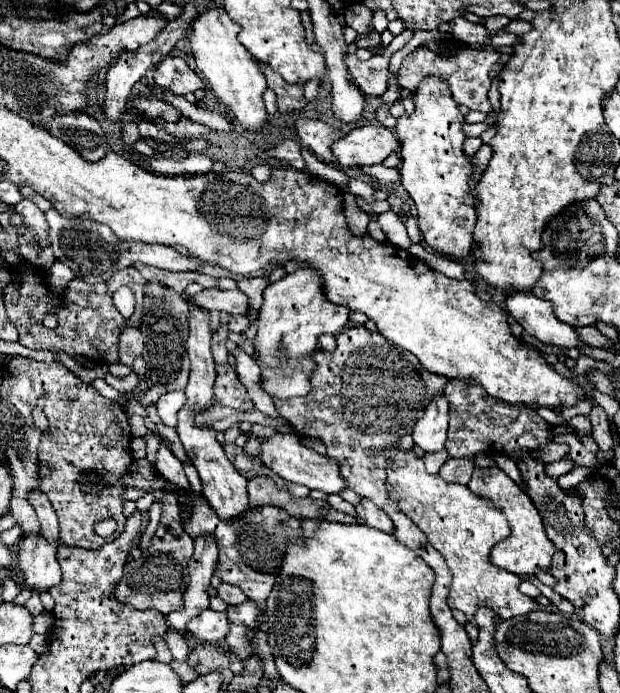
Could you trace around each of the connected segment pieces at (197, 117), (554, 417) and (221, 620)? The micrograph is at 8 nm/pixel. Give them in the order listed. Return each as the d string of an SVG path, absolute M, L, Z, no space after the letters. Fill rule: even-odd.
M167 90L161 92L161 94L163 94L163 98L165 98L169 104L173 104L185 118L189 118L191 122L203 124L209 132L215 132L215 130L227 130L227 132L229 132L229 130L233 130L233 124L231 124L225 116L221 116L219 112L215 112L215 110L201 110L201 108L197 108L195 104L187 102L185 96L167 94Z
M537 408L536 412L549 424L568 425L569 423L559 413L555 410L551 410L550 408Z
M203 610L197 618L189 622L189 632L205 642L219 642L229 634L229 620L225 612Z

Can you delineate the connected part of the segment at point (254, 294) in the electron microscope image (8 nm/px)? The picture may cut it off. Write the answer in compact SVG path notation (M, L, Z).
M243 278L237 282L237 288L249 298L249 314L247 314L247 320L249 322L255 322L255 314L261 306L261 300L263 300L263 290L267 288L267 278Z

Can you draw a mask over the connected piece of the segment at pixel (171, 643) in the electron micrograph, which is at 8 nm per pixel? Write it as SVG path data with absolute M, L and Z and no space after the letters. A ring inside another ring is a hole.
M169 630L163 638L165 638L165 642L167 642L167 646L169 646L171 654L173 654L173 658L179 660L179 662L183 662L187 658L187 654L189 654L189 646L187 646L187 640L183 638L183 634L179 634L175 630Z

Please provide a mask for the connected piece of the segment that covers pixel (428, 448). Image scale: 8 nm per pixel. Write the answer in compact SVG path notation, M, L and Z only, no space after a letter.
M445 398L433 400L427 404L425 414L417 420L413 428L413 442L427 454L445 450L447 440L447 422L449 422L449 404Z

